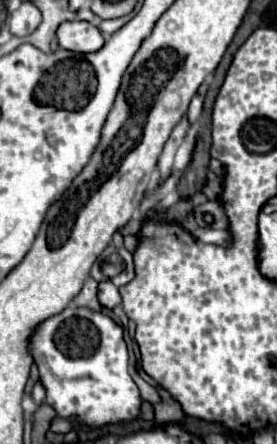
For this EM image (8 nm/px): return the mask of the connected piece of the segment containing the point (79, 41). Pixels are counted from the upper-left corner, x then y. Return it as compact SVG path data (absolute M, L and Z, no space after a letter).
M81 20L63 22L57 30L57 38L61 48L73 52L97 52L105 44L105 38L99 32L99 28L93 26L91 22Z

